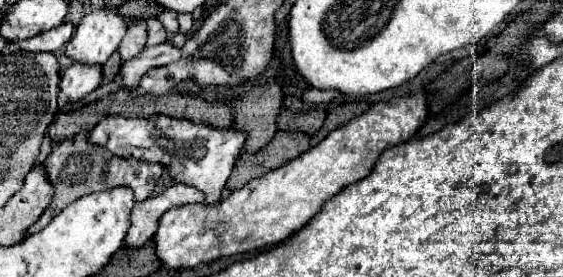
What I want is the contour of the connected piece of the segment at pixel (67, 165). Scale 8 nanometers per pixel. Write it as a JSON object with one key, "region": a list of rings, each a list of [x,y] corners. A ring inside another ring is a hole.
{"region":[[[79,132],[75,134],[75,138],[55,144],[53,152],[47,156],[45,162],[49,180],[55,186],[55,196],[47,206],[47,210],[43,212],[43,216],[27,230],[27,234],[43,230],[51,222],[51,218],[55,218],[65,206],[91,192],[109,190],[115,186],[131,186],[135,192],[135,200],[145,200],[147,196],[153,194],[155,184],[163,174],[163,166],[159,166],[159,162],[143,162],[137,158],[115,158],[115,154],[111,154],[107,148],[91,144],[87,140],[87,132]]]}

